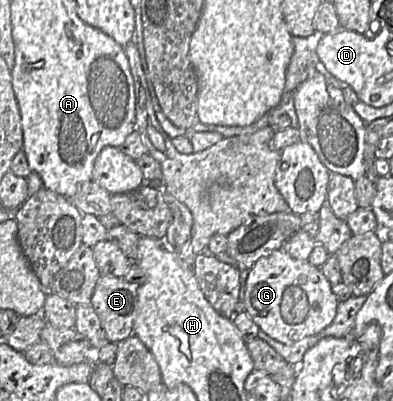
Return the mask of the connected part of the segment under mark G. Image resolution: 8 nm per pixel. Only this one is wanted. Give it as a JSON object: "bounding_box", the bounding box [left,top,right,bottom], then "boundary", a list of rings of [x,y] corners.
{"bounding_box":[245,249,339,345],"boundary":[[[282,249],[260,258],[246,281],[245,311],[269,337],[293,345],[320,333],[334,320],[339,301],[320,267],[292,258]]]}

